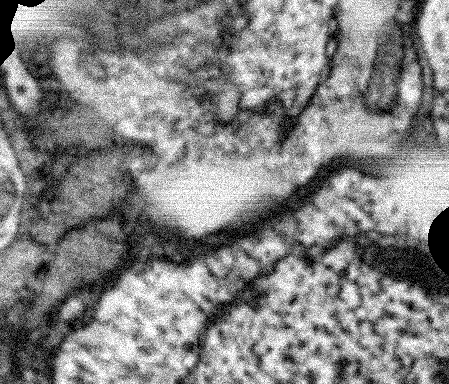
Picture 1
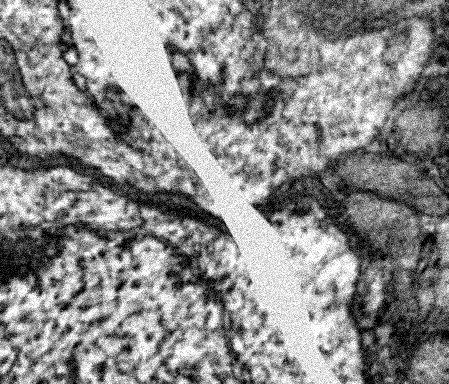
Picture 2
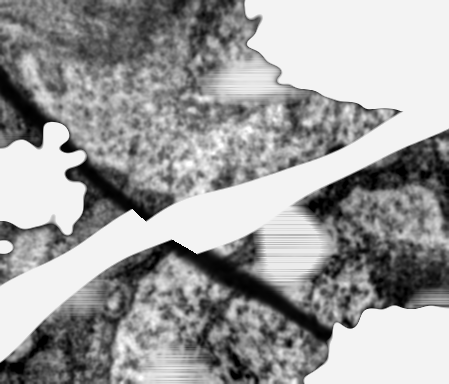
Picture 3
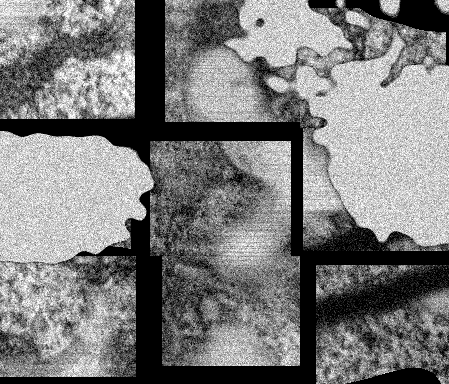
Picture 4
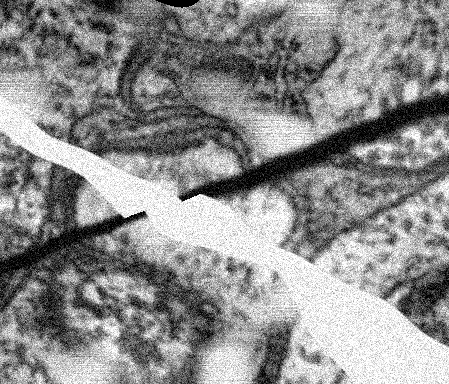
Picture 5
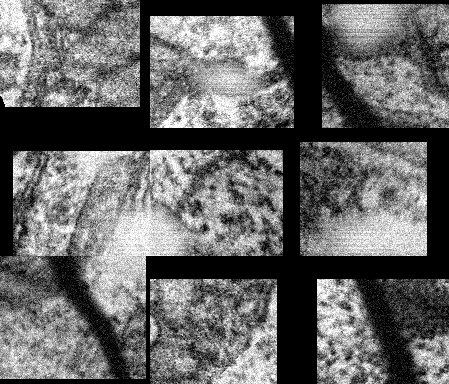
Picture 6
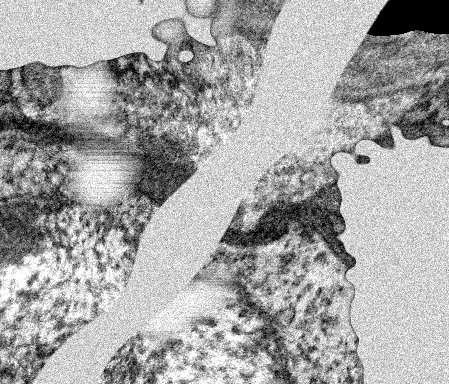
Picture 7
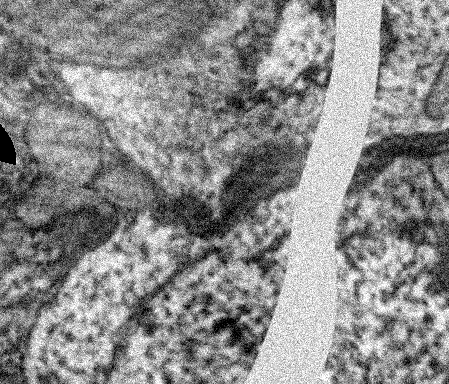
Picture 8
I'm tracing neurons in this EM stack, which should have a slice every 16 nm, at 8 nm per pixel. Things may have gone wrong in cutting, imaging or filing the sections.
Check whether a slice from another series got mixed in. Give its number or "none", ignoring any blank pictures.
5

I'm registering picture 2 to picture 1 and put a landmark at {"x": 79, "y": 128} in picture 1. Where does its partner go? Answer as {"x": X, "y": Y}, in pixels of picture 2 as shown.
{"x": 407, "y": 132}

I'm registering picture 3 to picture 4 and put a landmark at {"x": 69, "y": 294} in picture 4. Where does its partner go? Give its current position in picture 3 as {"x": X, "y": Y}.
{"x": 189, "y": 127}

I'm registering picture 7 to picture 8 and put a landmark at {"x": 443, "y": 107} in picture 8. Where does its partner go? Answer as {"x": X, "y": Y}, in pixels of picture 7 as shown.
{"x": 39, "y": 93}

